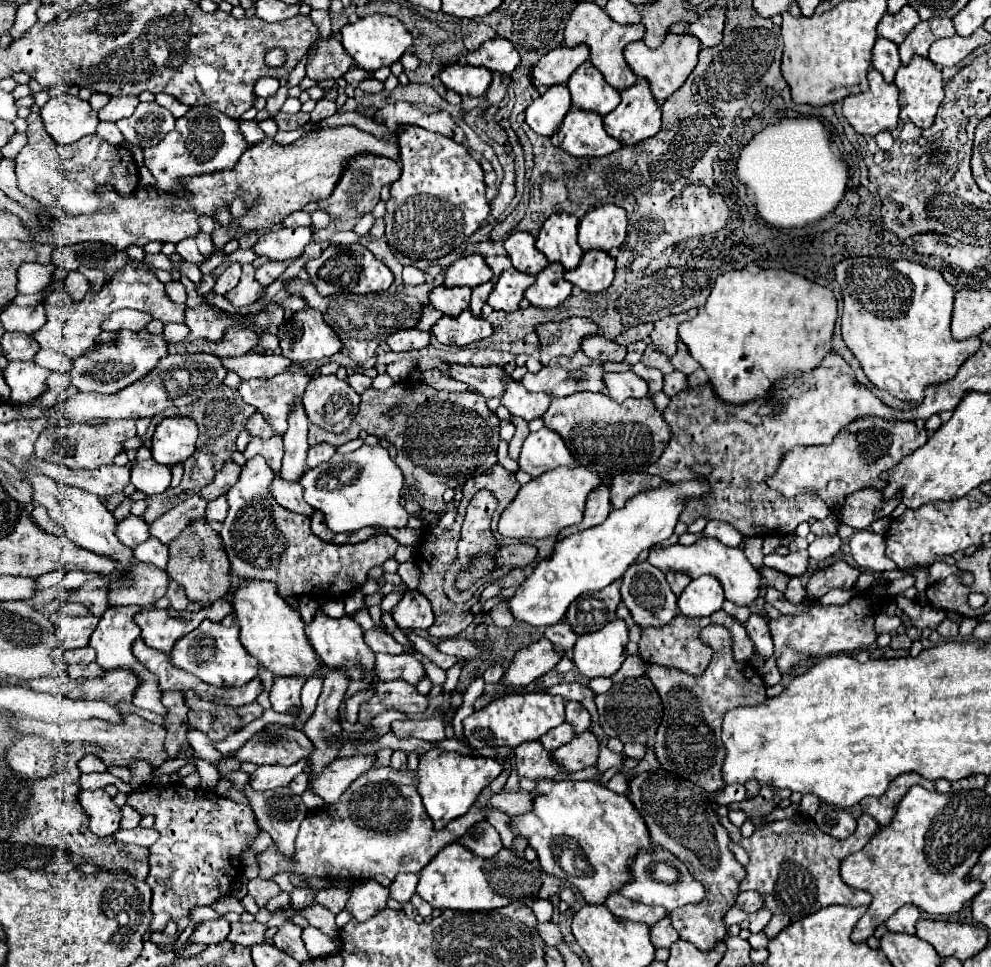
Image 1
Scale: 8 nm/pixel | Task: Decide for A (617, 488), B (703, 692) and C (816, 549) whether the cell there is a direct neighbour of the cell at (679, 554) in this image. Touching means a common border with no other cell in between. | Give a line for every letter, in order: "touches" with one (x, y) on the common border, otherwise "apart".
A: apart
B: apart
C: apart

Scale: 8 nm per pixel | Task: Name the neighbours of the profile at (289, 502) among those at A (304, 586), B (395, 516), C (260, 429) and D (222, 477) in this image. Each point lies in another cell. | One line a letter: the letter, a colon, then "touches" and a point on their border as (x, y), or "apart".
A: touches (281, 504)
B: touches (304, 498)
C: apart
D: apart

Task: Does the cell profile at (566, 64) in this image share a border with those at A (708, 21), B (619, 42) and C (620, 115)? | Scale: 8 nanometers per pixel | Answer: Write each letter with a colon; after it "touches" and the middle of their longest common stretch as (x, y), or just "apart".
A: apart
B: touches (577, 45)
C: apart

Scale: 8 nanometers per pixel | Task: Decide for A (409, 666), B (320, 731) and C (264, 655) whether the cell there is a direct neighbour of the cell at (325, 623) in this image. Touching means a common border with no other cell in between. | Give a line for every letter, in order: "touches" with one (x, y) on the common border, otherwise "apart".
A: touches (374, 661)
B: touches (343, 668)
C: touches (310, 644)

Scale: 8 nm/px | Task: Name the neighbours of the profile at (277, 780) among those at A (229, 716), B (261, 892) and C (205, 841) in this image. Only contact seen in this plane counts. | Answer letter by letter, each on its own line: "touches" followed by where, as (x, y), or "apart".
A: apart
B: apart
C: apart

